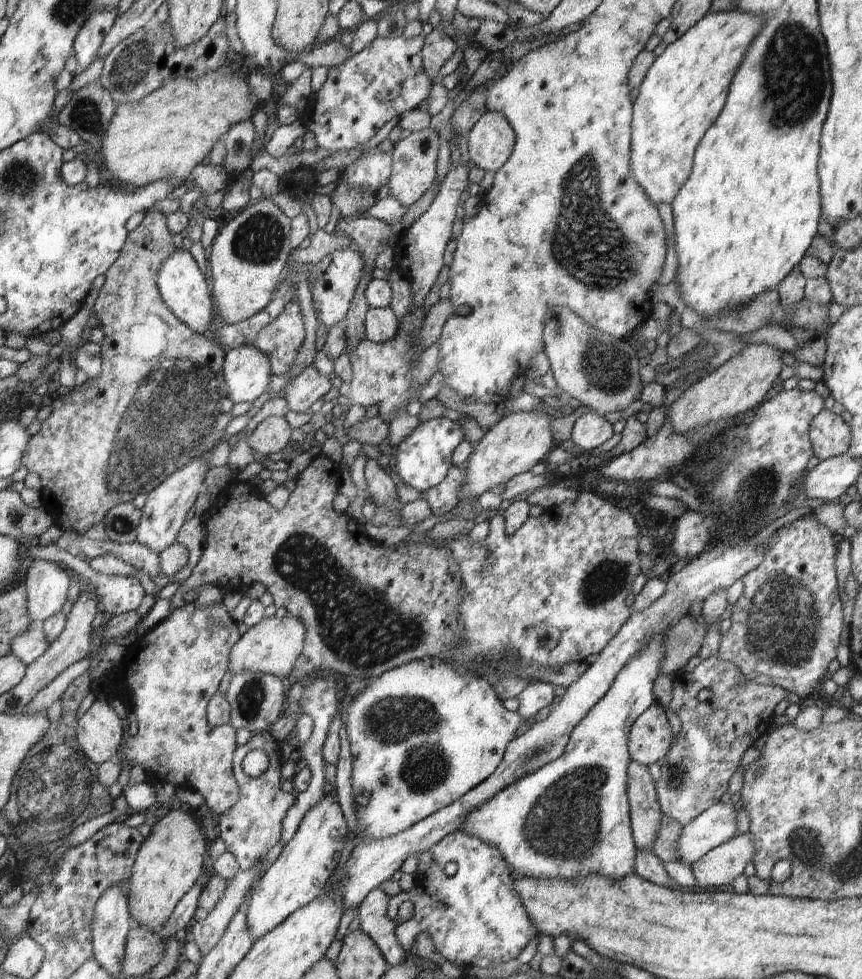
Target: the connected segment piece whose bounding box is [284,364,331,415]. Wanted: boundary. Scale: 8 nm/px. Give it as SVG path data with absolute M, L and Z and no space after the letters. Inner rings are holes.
M312 364L284 390L284 399L294 413L304 415L311 412L312 407L327 394L330 382L331 380L319 374Z

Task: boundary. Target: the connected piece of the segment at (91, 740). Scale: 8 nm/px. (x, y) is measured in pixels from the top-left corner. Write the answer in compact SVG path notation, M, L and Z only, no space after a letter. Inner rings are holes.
M107 699L95 700L82 718L76 722L77 743L96 766L119 753L126 724L109 706Z

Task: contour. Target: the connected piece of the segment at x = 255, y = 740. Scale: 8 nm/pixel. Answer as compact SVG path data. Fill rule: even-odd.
M270 732L255 734L244 746L238 747L233 755L233 774L238 786L238 802L226 812L216 816L219 838L226 843L226 851L233 854L238 861L239 871L250 870L258 860L262 860L274 844L278 844L282 836L282 822L296 802L296 796L286 793L281 788L280 748L271 736ZM248 750L262 750L270 766L264 774L258 778L250 778L242 770L242 758L248 754Z

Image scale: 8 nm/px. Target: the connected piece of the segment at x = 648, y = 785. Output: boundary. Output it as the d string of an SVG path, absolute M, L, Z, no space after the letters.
M631 760L628 768L628 803L631 830L637 850L653 852L662 810L658 803L655 781L649 768Z

